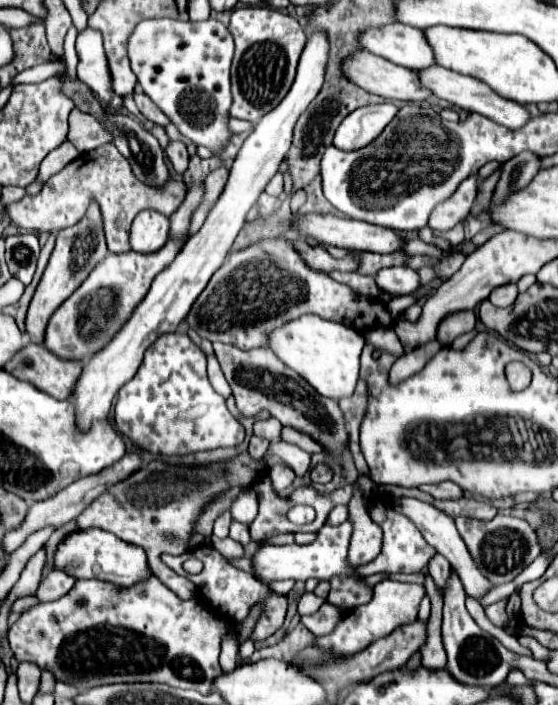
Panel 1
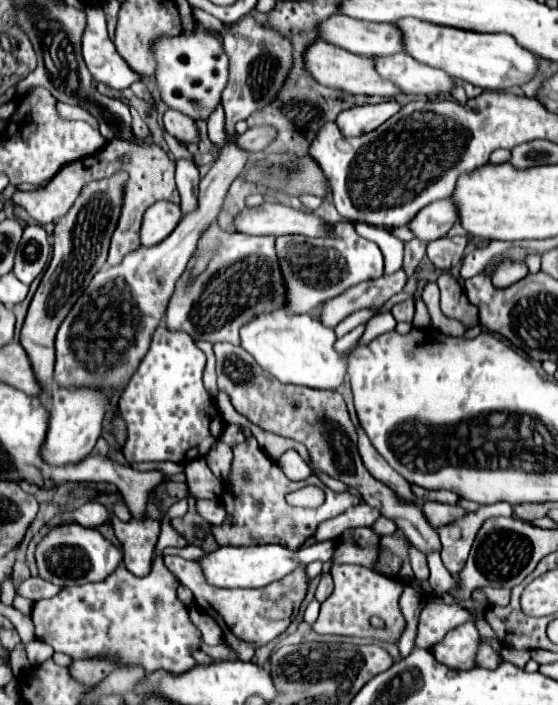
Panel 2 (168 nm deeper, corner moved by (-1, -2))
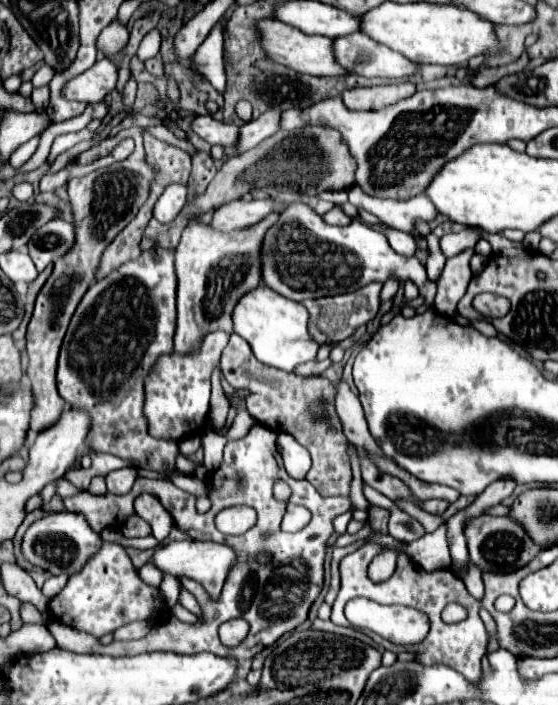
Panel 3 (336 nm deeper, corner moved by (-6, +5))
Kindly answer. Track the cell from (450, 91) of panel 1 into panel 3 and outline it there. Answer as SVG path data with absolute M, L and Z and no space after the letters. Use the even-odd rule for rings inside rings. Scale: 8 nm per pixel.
M361 32L337 38L333 50L343 68L367 78L379 76L391 80L407 80L419 68L419 64L407 60L403 54L385 48L385 44L379 44Z

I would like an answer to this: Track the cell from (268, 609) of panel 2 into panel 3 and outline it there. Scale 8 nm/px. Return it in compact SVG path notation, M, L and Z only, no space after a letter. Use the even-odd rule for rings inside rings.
M255 424L243 438L239 440L229 440L225 446L225 458L219 470L215 470L209 480L209 498L213 502L211 510L207 514L197 514L195 496L179 490L175 484L167 480L147 480L147 478L137 478L131 492L123 496L115 494L105 494L105 496L91 496L89 492L81 492L73 498L65 498L65 508L67 512L79 512L87 518L91 528L95 532L101 532L103 528L117 528L125 518L129 518L133 510L133 500L141 492L151 492L161 500L161 504L171 510L171 516L177 524L179 530L187 532L193 540L213 540L231 546L237 552L237 568L233 568L225 580L225 586L221 590L219 600L211 600L203 586L187 576L180 578L181 584L197 598L203 618L201 624L191 626L179 622L175 616L171 616L165 624L159 624L157 628L151 628L151 632L141 638L141 640L129 640L129 642L111 642L107 646L99 644L97 638L79 632L75 628L69 628L59 622L51 622L47 628L57 640L59 648L71 650L71 652L99 652L99 654L111 654L111 656L123 656L123 654L141 654L141 652L153 652L153 650L169 650L169 652L181 652L181 654L199 654L199 652L213 652L217 656L235 656L239 660L239 672L237 678L245 678L249 668L251 668L251 658L261 652L263 648L275 644L283 634L295 630L299 624L307 620L309 608L315 602L315 598L321 592L323 586L323 558L325 558L325 542L333 532L333 518L349 512L353 508L349 496L321 496L313 484L307 480L293 480L287 476L279 450L277 450L277 432L271 428L265 428L263 424ZM285 480L291 488L293 494L289 502L297 502L313 514L311 522L297 534L285 534L281 530L281 520L285 514L285 502L279 502L273 496L273 482ZM231 504L245 504L257 510L257 524L247 530L245 534L236 537L227 537L215 528L215 516L223 510L229 508ZM259 552L269 552L271 554L271 564L273 568L261 568L255 564L255 558ZM233 618L243 618L249 622L249 634L243 644L239 646L225 646L219 644L217 628L225 620Z

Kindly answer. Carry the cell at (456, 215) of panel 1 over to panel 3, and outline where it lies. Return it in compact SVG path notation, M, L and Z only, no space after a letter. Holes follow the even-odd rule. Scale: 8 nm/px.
M357 186L351 188L351 204L375 214L383 224L409 234L415 232L417 220L431 224L439 214L435 212L435 206L431 204L431 200L427 200L425 194L411 200L383 200L363 194Z

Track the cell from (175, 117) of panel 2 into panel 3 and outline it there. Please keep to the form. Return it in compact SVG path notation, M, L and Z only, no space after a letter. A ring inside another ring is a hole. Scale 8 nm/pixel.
M193 116L191 132L195 132L199 138L209 142L211 146L219 144L225 148L233 148L237 142L239 128L233 124L223 124L215 120L213 116Z

